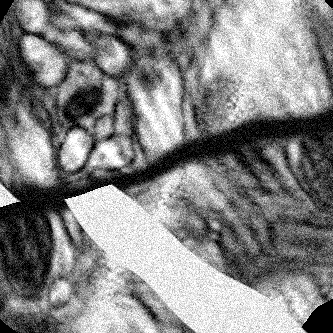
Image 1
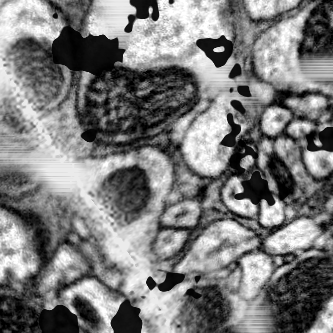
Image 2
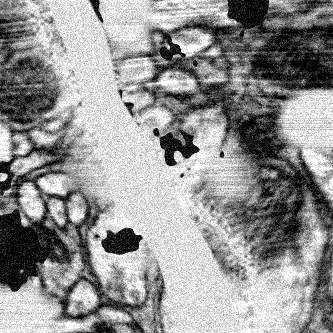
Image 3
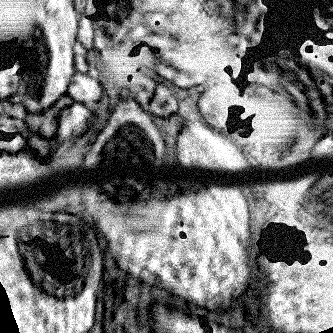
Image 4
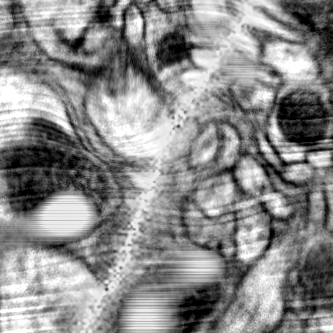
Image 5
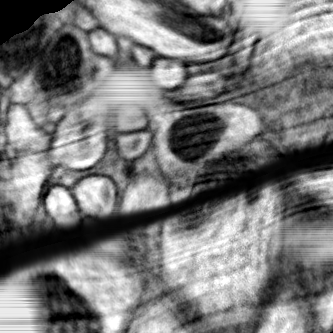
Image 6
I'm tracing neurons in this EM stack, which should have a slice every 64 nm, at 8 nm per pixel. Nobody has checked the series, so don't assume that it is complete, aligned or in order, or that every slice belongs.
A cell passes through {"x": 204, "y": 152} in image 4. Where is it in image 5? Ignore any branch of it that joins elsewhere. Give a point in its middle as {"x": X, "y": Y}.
{"x": 132, "y": 127}

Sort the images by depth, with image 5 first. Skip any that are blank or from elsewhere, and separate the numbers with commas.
5, 3, 1, 2, 6, 4

